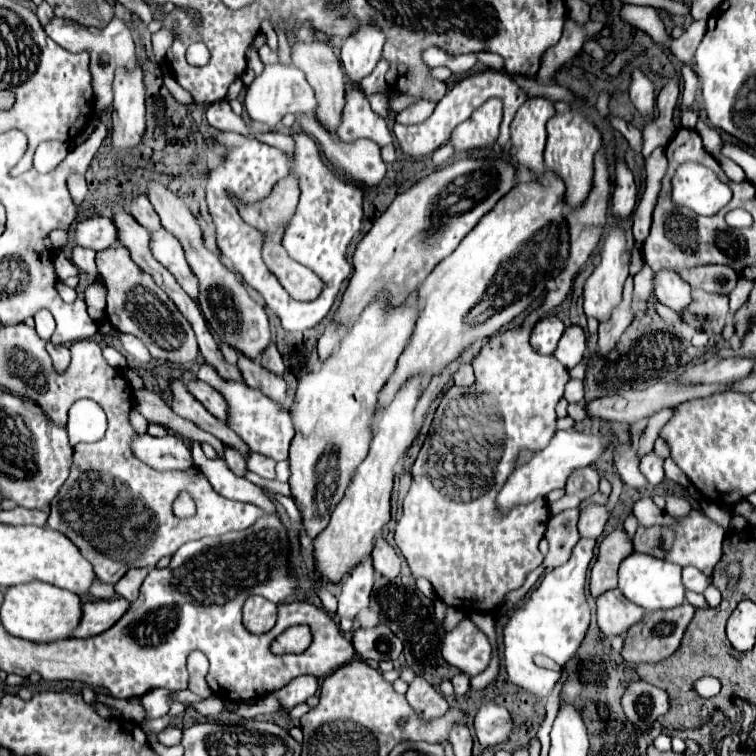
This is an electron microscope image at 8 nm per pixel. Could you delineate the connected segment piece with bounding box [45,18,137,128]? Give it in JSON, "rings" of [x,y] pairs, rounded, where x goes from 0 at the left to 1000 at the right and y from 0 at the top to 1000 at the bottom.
{"rings":[[[70,24],[62,34],[60,42],[65,50],[70,50],[78,61],[83,61],[86,66],[94,69],[118,69],[120,74],[120,114],[123,114],[123,124],[126,124],[126,151],[123,151],[123,164],[126,169],[134,161],[134,151],[149,138],[149,103],[152,103],[152,93],[155,90],[179,90],[181,74],[179,74],[179,58],[173,50],[171,37],[165,34],[163,26],[149,24],[139,37],[112,37],[97,26],[86,26],[86,24]]]}

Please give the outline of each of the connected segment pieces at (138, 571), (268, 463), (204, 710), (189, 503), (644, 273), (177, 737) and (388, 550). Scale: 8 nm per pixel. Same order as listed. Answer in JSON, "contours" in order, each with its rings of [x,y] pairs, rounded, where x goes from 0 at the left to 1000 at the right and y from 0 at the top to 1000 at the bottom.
{"contours":[[[[176,751],[173,757],[168,757],[163,762],[163,767],[157,767],[152,772],[152,783],[163,791],[168,791],[171,796],[179,794],[179,788],[184,788],[184,775],[189,772],[192,762],[197,759],[197,751]]],[[[329,598],[324,611],[327,611],[327,622],[332,622],[348,632],[364,632],[364,608],[358,608],[343,598]]],[[[282,921],[282,923],[276,923],[276,926],[266,926],[266,929],[255,929],[255,931],[247,931],[247,934],[253,934],[255,939],[261,939],[263,944],[269,944],[269,947],[276,947],[276,950],[287,950],[290,944],[292,944],[292,939],[295,939],[295,926],[290,923],[290,921]]],[[[237,651],[231,667],[229,667],[229,680],[234,685],[253,685],[258,683],[258,664],[247,651]]],[[[853,352],[840,365],[840,386],[837,386],[837,405],[848,397],[856,397],[864,389],[864,360],[858,352]]],[[[224,960],[208,971],[208,979],[216,987],[234,987],[234,984],[239,984],[239,976],[242,976],[242,966],[234,960]]],[[[501,712],[501,714],[496,717],[496,725],[493,725],[491,738],[493,738],[496,754],[499,754],[504,762],[509,762],[509,765],[515,765],[515,767],[525,765],[528,751],[530,751],[530,738],[528,738],[528,733],[522,730],[522,725],[515,722],[507,712]]]]}

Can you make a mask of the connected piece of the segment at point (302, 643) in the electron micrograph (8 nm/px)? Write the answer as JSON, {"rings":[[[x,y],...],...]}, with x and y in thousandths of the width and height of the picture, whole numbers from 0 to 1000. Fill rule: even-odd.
{"rings":[[[403,825],[385,828],[358,849],[358,862],[396,865],[396,862],[403,862],[409,857],[409,852],[411,852],[411,833]]]}

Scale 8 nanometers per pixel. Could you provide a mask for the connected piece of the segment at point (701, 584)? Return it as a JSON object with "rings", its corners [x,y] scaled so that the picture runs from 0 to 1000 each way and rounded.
{"rings":[[[909,749],[909,751],[903,751],[903,772],[909,780],[927,786],[940,772],[940,765],[930,762],[930,757],[925,757],[925,751]]]}

